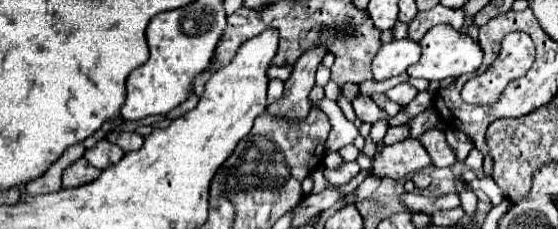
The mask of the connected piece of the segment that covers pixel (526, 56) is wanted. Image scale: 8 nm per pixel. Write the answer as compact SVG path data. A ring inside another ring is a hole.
M524 32L506 35L501 42L497 62L493 62L483 74L465 82L461 98L467 104L495 104L505 90L507 82L523 76L531 68L536 50L531 38Z

